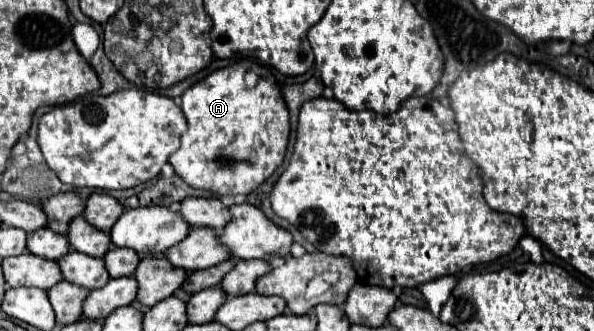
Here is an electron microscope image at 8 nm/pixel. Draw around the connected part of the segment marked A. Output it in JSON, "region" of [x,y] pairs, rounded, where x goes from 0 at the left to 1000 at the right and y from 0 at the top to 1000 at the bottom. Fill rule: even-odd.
{"region":[[[406,181],[362,211],[359,224],[352,224],[338,248],[328,248],[308,278],[305,332],[315,356],[318,387],[305,411],[301,453],[285,471],[285,495],[295,508],[295,526],[305,532],[322,568],[355,574],[372,592],[416,592],[476,489],[487,423],[487,338],[476,308],[473,272],[449,199],[429,181]]]}

